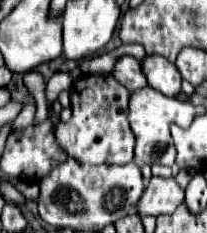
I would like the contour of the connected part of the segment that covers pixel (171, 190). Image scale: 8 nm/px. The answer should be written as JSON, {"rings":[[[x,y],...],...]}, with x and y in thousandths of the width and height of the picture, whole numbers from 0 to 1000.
{"rings":[[[739,760],[662,871],[662,914],[681,931],[826,923],[894,863],[894,820],[845,785],[845,768]]]}

